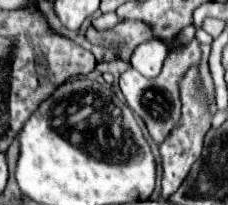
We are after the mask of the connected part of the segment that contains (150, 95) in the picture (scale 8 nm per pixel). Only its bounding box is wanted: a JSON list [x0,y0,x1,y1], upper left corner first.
[120,40,200,146]

